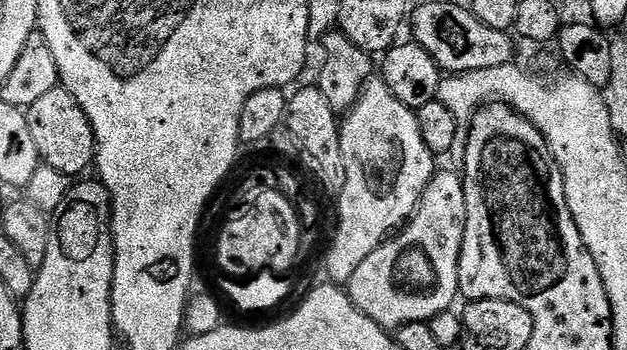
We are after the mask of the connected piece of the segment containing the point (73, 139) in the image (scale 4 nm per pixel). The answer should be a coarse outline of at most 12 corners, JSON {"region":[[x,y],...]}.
{"region":[[59,85],[25,108],[38,158],[82,177],[96,159],[94,130]]}

